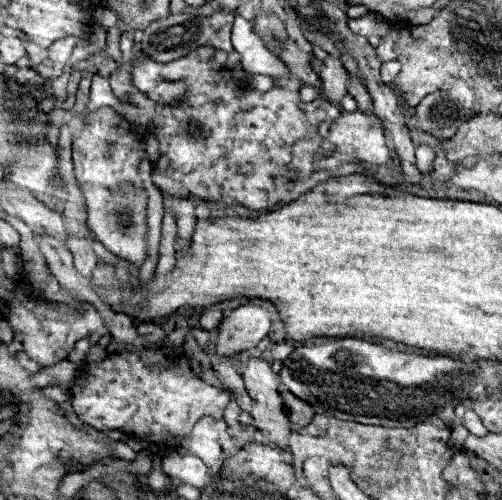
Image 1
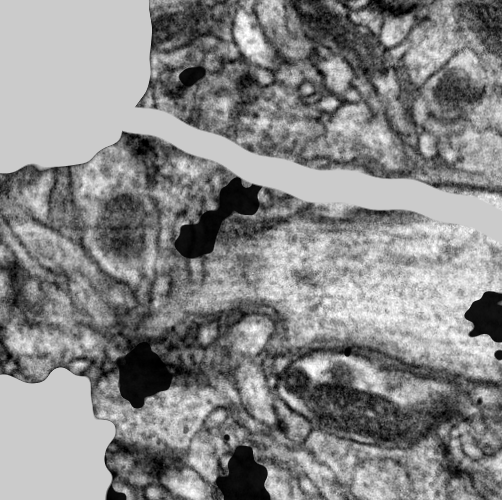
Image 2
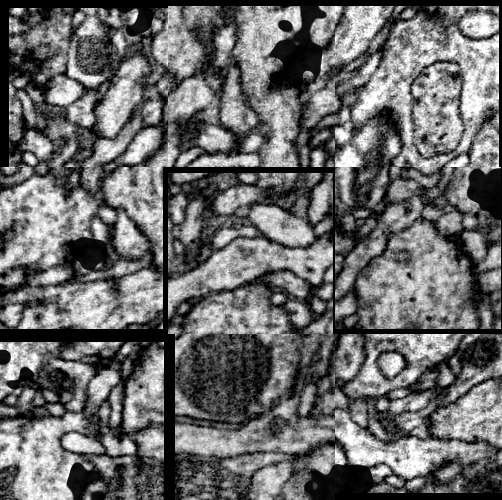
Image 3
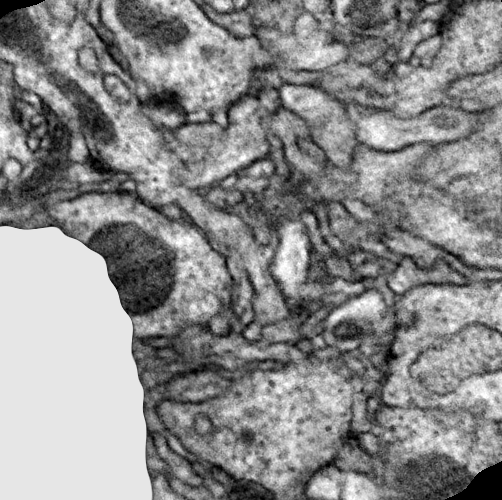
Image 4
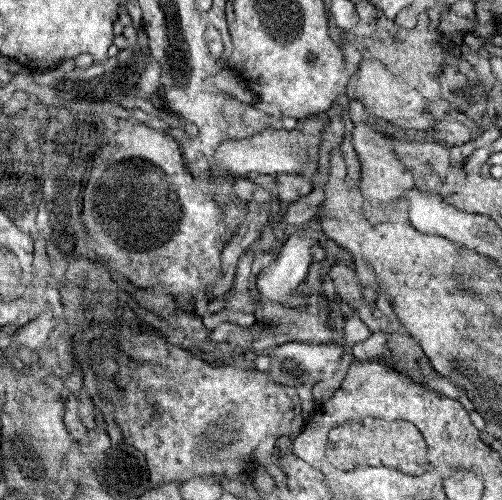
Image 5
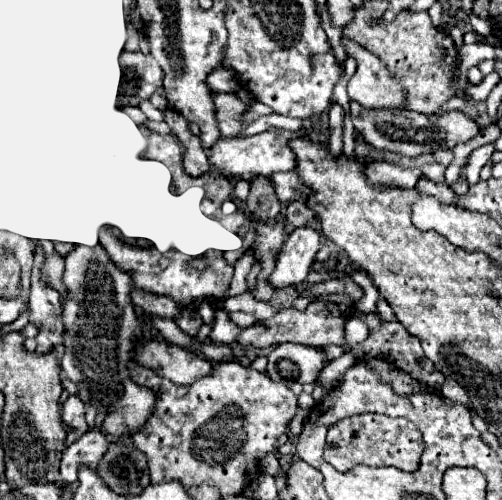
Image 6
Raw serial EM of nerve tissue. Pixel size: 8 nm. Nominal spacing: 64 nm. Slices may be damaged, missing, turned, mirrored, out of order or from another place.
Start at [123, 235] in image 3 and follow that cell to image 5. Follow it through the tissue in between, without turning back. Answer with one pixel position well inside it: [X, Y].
[243, 119]

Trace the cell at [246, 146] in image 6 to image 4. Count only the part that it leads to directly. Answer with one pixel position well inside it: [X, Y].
[245, 142]

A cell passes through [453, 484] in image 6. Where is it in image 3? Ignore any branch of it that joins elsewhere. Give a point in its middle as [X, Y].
[475, 23]

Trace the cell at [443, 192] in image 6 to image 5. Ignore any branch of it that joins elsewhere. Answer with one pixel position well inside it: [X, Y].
[425, 178]

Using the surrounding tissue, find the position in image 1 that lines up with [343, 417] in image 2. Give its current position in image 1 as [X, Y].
[347, 400]

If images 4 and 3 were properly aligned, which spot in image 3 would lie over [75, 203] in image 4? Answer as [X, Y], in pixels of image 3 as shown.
[131, 397]

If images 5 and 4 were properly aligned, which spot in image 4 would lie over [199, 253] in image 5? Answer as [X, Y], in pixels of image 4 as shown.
[207, 278]

